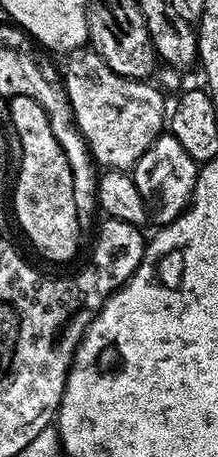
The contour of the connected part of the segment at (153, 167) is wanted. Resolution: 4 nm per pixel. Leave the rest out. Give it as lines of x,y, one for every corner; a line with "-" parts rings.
170,132
162,133
154,140
154,144
139,158
130,173
134,184
138,184
138,192
142,192
149,219
153,223
156,221
157,227
170,225
192,203
198,163

